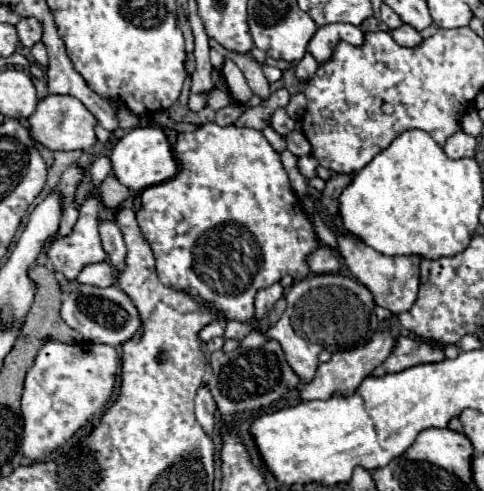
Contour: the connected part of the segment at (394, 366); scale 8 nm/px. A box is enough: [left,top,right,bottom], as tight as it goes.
[374,337,444,377]

